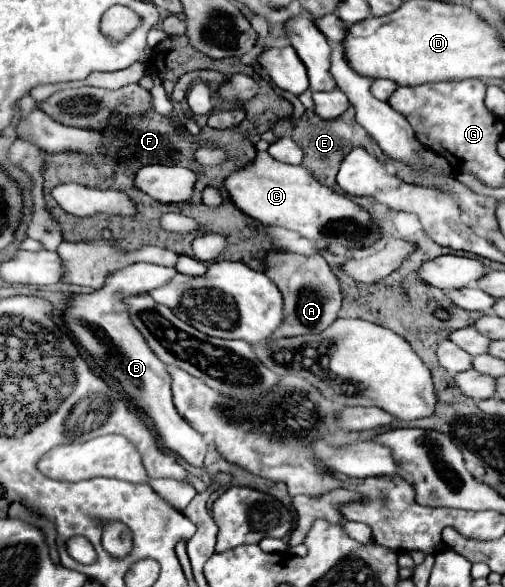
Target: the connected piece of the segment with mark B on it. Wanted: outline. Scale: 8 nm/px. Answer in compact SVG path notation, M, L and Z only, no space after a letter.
M136 263L136 265L130 265L128 269L120 269L112 277L108 277L102 289L86 293L86 295L76 295L70 301L70 309L66 311L64 321L68 331L76 335L84 351L96 359L104 379L110 385L122 389L124 391L122 395L128 401L132 401L136 409L142 407L152 417L162 437L162 443L170 451L184 457L190 465L202 467L204 455L206 455L206 441L178 415L172 403L172 391L170 391L172 379L170 379L168 367L156 357L156 353L150 349L142 333L134 327L128 313L128 305L124 305L126 297L150 293L152 289L166 285L176 273L178 273L176 269L150 265L150 263Z

